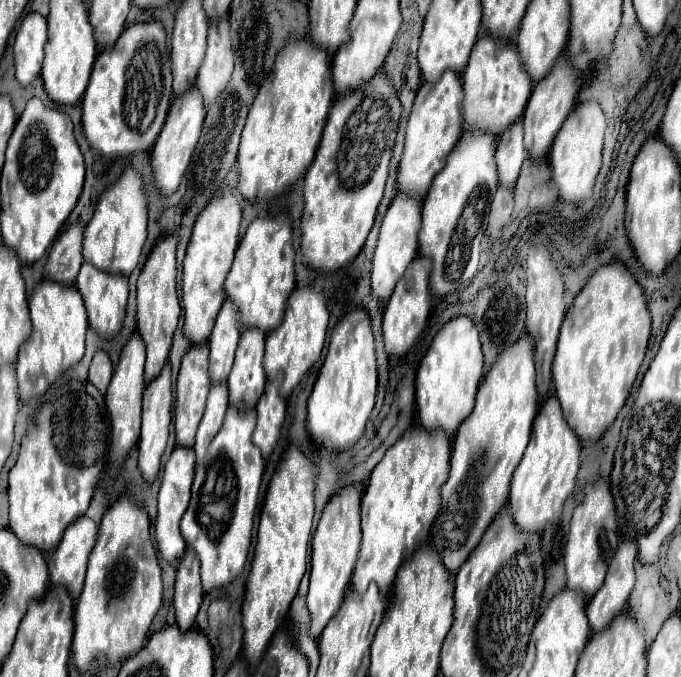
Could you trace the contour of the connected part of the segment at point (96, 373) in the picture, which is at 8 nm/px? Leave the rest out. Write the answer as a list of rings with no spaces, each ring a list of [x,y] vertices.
[[[99,350],[91,362],[91,368],[89,368],[89,382],[99,388],[99,392],[107,392],[107,386],[111,382],[111,374],[113,374],[113,364],[109,360],[109,356]]]

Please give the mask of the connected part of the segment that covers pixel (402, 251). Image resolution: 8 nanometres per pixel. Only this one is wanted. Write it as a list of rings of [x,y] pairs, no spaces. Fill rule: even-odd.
[[[397,194],[381,224],[379,244],[375,248],[375,258],[373,258],[373,268],[371,268],[371,290],[377,296],[377,300],[387,302],[391,298],[391,292],[397,280],[403,276],[411,260],[417,256],[419,226],[421,226],[421,200]]]

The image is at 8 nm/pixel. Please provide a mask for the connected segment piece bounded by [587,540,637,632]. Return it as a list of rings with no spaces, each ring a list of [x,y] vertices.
[[[631,540],[621,542],[609,564],[603,586],[587,606],[587,618],[593,632],[601,632],[603,628],[607,628],[611,620],[625,610],[625,602],[635,584],[635,570],[633,570],[635,558],[637,558],[637,544]]]

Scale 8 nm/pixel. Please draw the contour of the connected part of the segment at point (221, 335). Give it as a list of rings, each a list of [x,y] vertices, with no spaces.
[[[225,300],[225,304],[219,310],[213,334],[209,338],[211,358],[209,358],[209,376],[213,384],[227,382],[227,376],[233,366],[235,348],[239,342],[239,326],[235,318],[235,304],[231,300]]]

